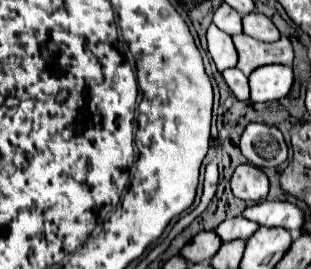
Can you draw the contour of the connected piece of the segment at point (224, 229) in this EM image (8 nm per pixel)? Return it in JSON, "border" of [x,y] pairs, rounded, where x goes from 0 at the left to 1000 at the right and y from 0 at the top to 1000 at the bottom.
{"border":[[[756,803],[756,818],[723,818],[717,833],[704,833],[704,848],[691,855],[704,870],[704,885],[717,900],[756,892],[756,885],[807,885],[826,862],[833,833],[820,833],[814,818],[781,818],[781,803]]]}

